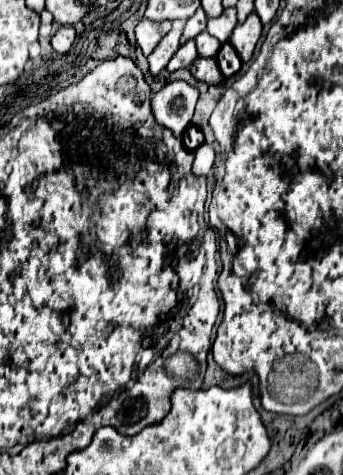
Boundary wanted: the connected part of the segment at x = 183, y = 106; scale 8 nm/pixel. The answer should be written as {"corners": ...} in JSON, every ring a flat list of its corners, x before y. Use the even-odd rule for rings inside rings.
{"corners":[[183,80,169,82,151,98,153,116,161,126,169,128,175,136,181,136,183,130,191,126,197,98,199,90,195,86]]}

